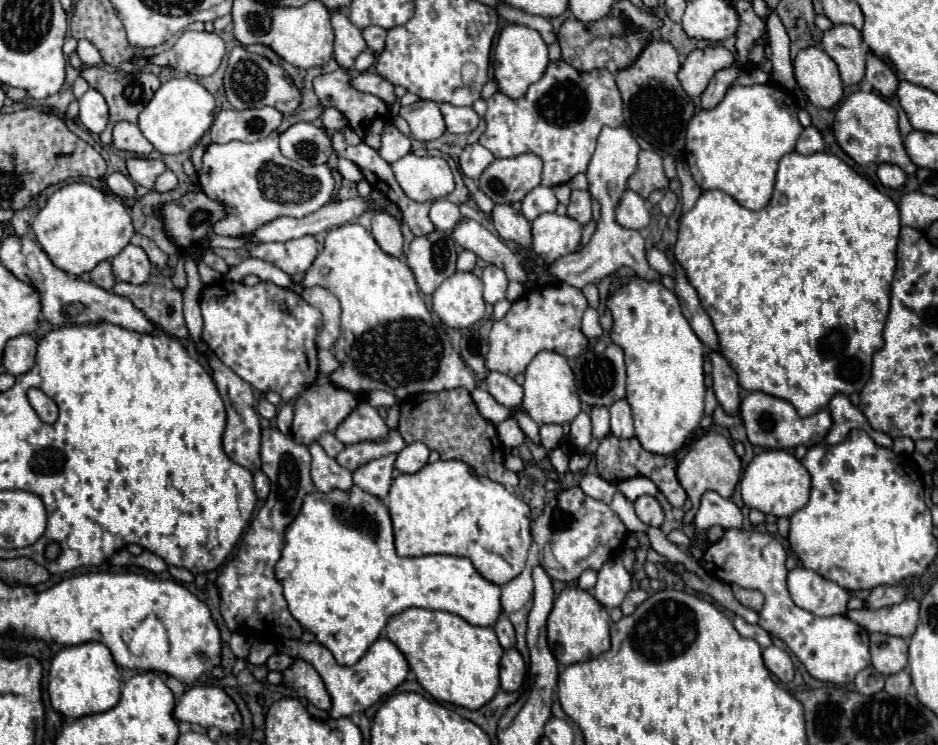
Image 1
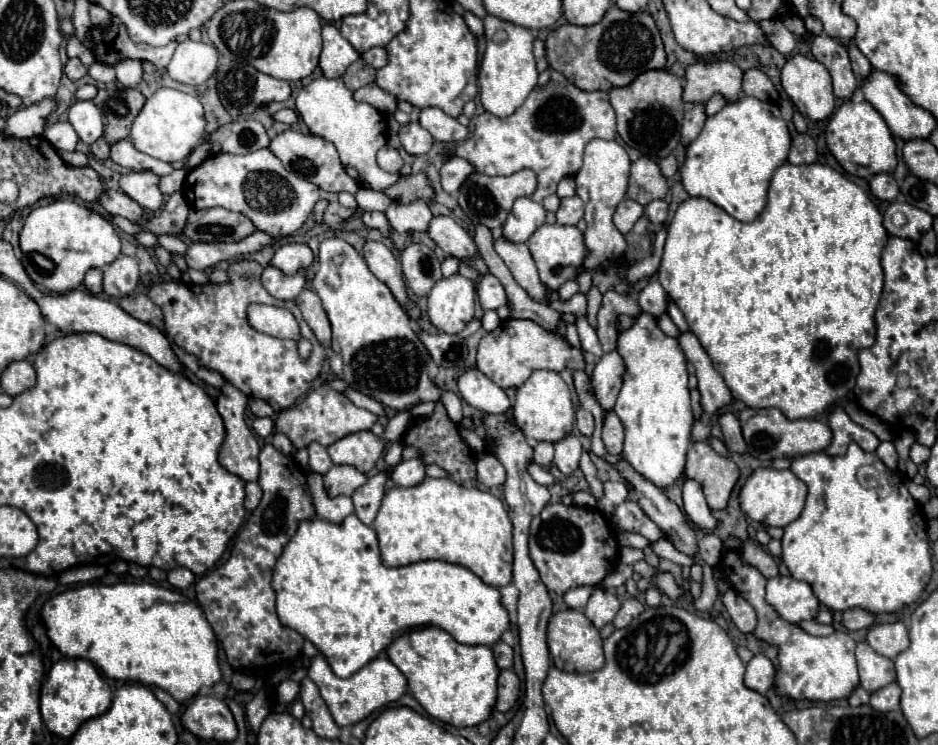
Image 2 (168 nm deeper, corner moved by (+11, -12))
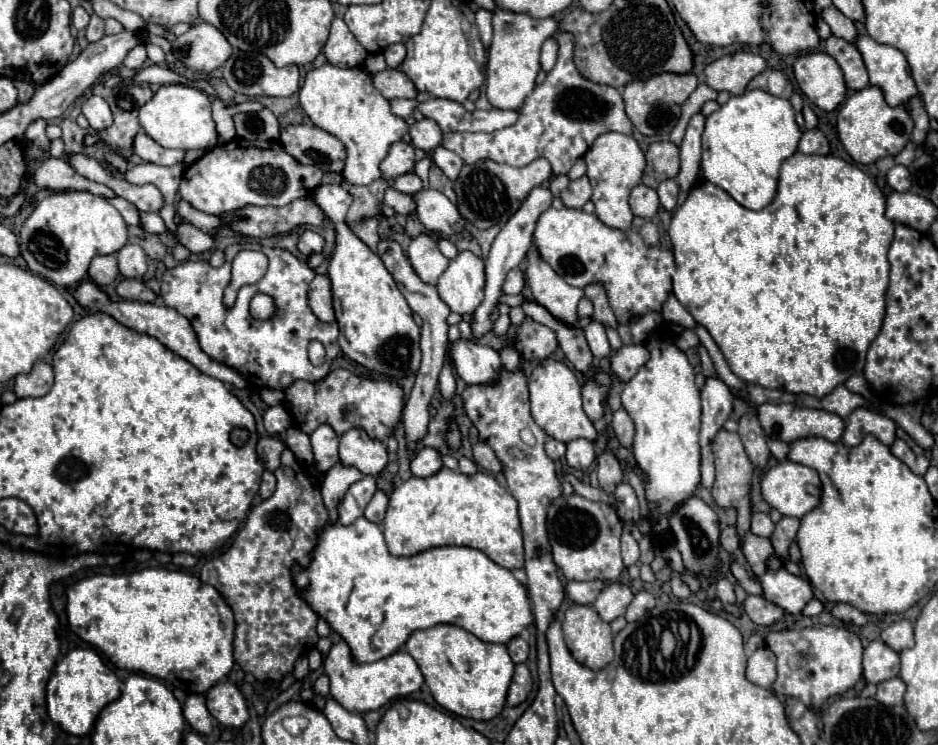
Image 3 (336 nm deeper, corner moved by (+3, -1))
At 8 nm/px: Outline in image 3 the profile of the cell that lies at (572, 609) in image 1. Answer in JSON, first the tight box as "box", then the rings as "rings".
{"box":[562,604,614,670],"rings":[[[572,604],[564,612],[562,632],[568,650],[580,664],[600,670],[612,662],[614,648],[610,624],[604,622],[592,606]]]}

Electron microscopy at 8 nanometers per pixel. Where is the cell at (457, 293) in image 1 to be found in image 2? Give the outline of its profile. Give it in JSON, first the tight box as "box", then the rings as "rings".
{"box":[428,273,474,333],"rings":[[[460,273],[442,277],[428,295],[428,317],[444,333],[458,333],[474,319],[474,283]]]}

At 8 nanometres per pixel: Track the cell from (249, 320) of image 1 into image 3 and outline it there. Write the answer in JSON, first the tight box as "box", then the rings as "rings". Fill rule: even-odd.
{"box":[160,242,340,390],"rings":[[[256,242],[234,244],[228,246],[224,252],[226,252],[226,262],[220,268],[212,268],[208,262],[182,262],[176,268],[166,270],[162,276],[162,292],[160,292],[164,304],[174,308],[178,314],[182,314],[192,322],[198,342],[210,358],[234,368],[252,386],[286,390],[296,380],[316,382],[324,378],[340,346],[338,346],[338,324],[320,322],[308,308],[308,298],[306,298],[308,282],[316,276],[316,272],[310,270],[306,262],[294,258],[290,252],[280,248],[266,248]],[[244,248],[252,248],[268,254],[270,266],[260,282],[242,286],[238,290],[236,302],[232,306],[226,306],[222,302],[222,296],[224,296],[224,288],[230,282],[232,260]],[[254,292],[264,292],[276,300],[278,312],[274,318],[264,322],[256,320],[254,324],[254,318],[250,316],[248,310]],[[312,338],[320,340],[326,346],[326,362],[322,366],[314,366],[308,360],[306,346],[308,340]]]}

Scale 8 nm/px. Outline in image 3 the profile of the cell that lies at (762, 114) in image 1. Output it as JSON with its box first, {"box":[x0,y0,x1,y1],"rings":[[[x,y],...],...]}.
{"box":[700,90,802,210],"rings":[[[748,90],[742,96],[730,96],[718,112],[706,118],[700,162],[702,174],[744,208],[762,210],[772,202],[778,170],[782,162],[796,152],[800,136],[802,132],[794,120],[790,100],[772,96],[764,90]]]}

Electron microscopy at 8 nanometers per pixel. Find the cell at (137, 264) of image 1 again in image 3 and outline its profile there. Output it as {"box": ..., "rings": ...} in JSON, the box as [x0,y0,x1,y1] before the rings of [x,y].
{"box":[118,244,146,280],"rings":[[[126,244],[118,254],[118,270],[124,278],[140,280],[146,274],[146,254],[136,244]]]}

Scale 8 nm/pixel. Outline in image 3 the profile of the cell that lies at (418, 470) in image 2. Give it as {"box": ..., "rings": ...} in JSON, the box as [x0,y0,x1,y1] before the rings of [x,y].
{"box":[410,448,442,476],"rings":[[[422,448],[410,462],[410,470],[414,476],[432,476],[442,468],[440,452],[434,448]]]}

